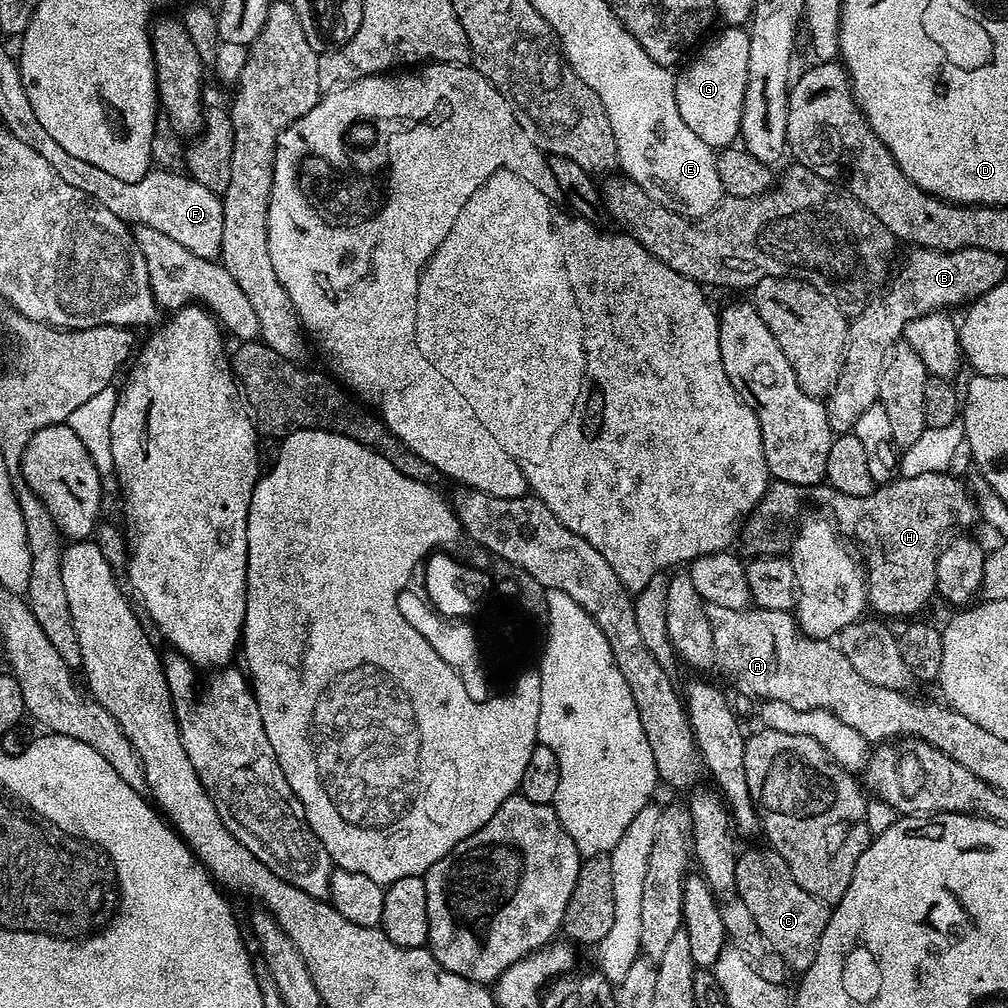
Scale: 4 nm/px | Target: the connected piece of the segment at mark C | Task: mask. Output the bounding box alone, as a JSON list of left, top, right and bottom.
[735,847,831,972]

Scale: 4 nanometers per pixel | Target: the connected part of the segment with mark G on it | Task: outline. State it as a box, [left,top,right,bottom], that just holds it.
[675,27,750,150]

